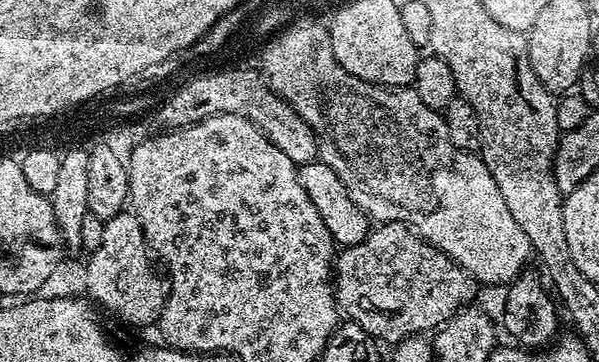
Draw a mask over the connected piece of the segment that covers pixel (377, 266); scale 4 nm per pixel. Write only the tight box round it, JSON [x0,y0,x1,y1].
[332,221,480,343]

